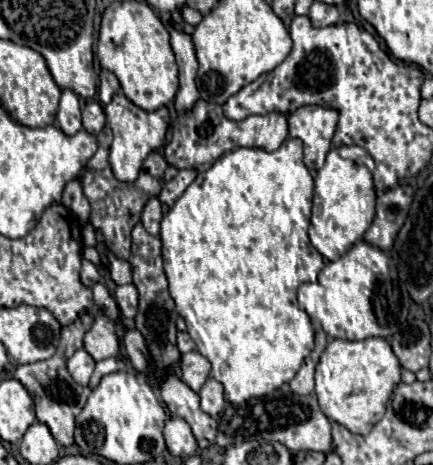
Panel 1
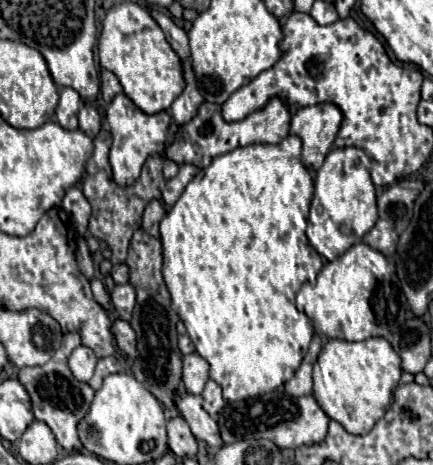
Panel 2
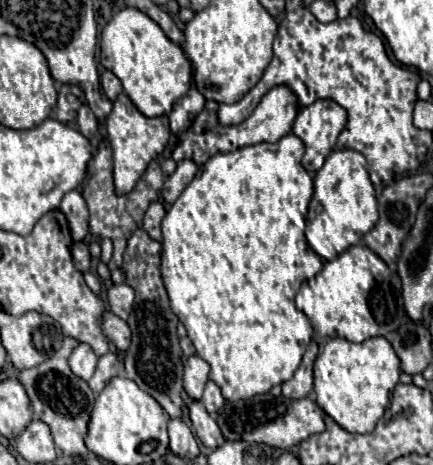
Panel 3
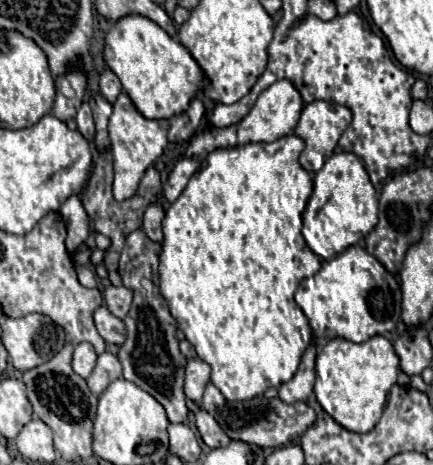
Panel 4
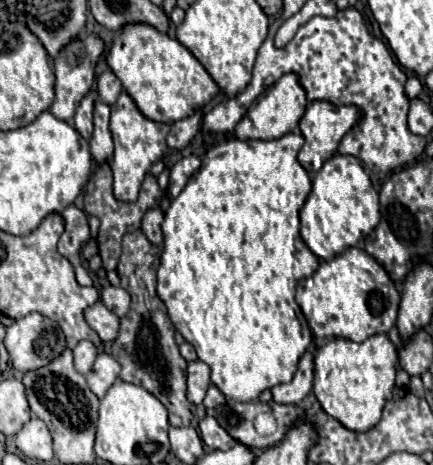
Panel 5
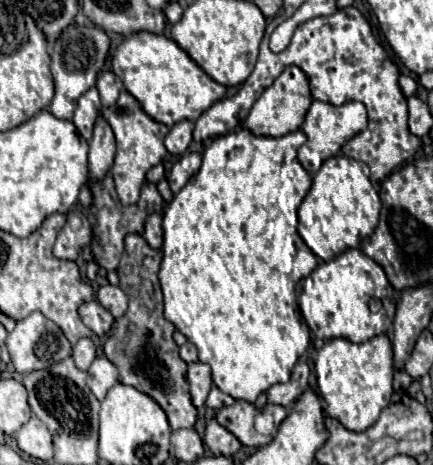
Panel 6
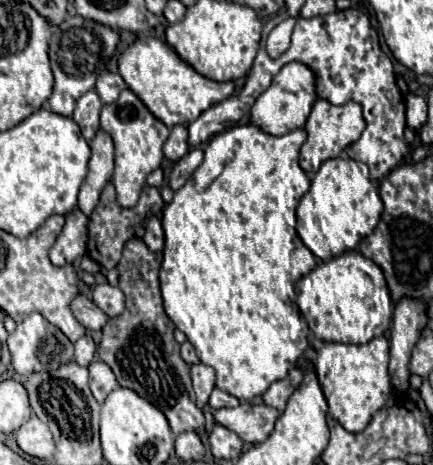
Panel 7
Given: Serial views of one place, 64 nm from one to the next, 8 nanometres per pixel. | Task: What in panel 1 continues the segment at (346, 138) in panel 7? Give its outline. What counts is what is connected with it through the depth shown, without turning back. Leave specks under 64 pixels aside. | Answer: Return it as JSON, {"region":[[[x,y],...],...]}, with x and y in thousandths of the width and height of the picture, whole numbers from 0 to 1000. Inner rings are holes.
{"region":[[[697,228],[665,249],[670,292],[697,301],[702,353],[721,370],[721,378],[748,357],[776,267],[781,241],[748,228]]]}

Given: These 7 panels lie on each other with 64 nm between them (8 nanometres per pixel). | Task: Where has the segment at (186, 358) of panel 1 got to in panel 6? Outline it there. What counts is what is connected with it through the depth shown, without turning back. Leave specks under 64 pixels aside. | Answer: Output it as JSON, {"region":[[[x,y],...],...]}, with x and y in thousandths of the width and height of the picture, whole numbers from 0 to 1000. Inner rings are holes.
{"region":[[[453,778],[434,787],[434,822],[439,822],[439,847],[443,847],[443,865],[453,877],[467,877],[480,843],[490,834],[490,800],[480,783]]]}

